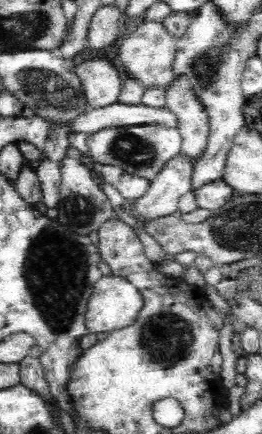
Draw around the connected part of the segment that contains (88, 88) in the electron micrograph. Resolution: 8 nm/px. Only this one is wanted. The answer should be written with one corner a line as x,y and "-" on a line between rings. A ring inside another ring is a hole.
101,58
79,61
76,72
89,108
107,107
118,101
122,78
111,62

